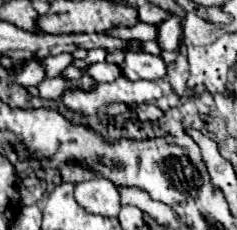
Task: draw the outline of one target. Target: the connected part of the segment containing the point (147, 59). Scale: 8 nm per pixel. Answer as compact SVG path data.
M125 52L121 66L121 76L129 80L159 80L165 76L165 62L159 56L145 52Z

